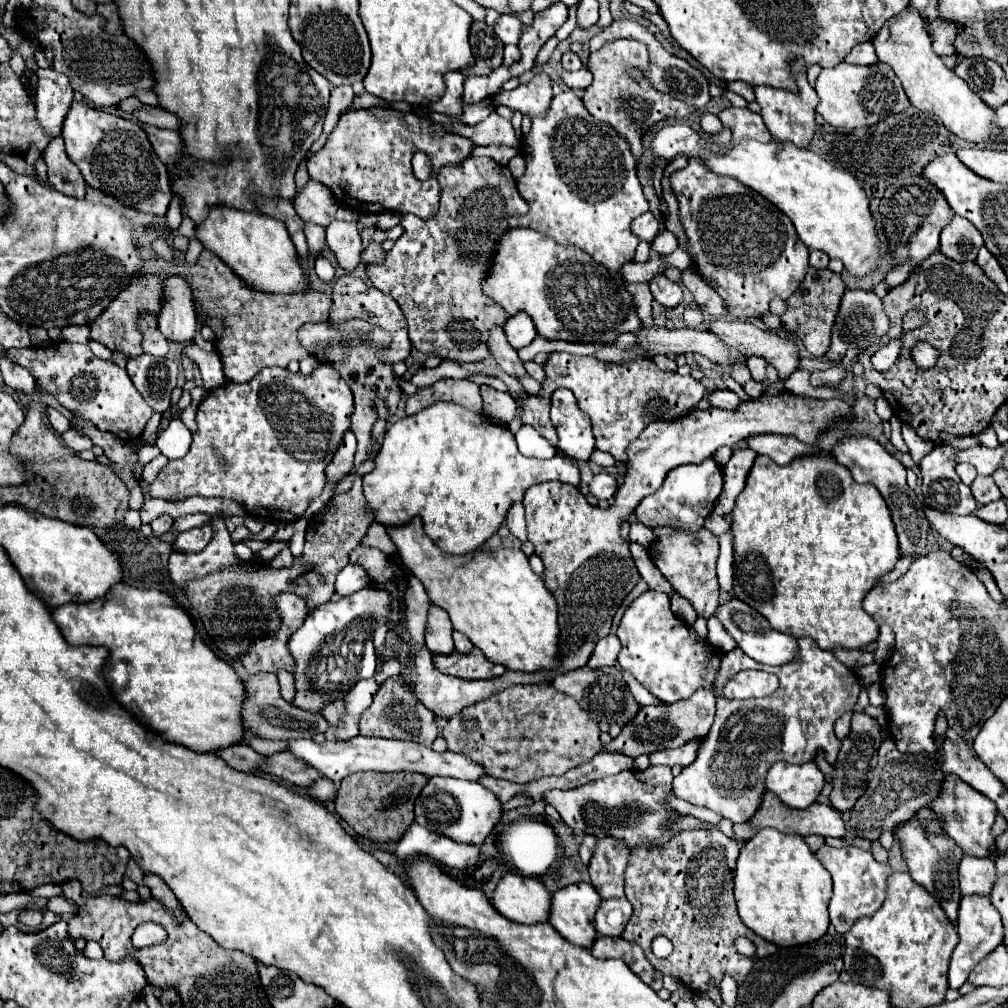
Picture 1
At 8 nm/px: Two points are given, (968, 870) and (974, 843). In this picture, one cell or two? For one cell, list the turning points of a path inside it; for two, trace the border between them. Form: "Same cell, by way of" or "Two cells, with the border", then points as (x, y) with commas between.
Two cells, with the border (964, 855), (976, 856), (980, 857), (980, 859), (992, 857)

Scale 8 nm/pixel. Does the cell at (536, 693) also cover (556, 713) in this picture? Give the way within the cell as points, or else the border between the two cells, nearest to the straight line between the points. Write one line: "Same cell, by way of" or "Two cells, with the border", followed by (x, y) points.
Same cell, by way of (543, 706)

